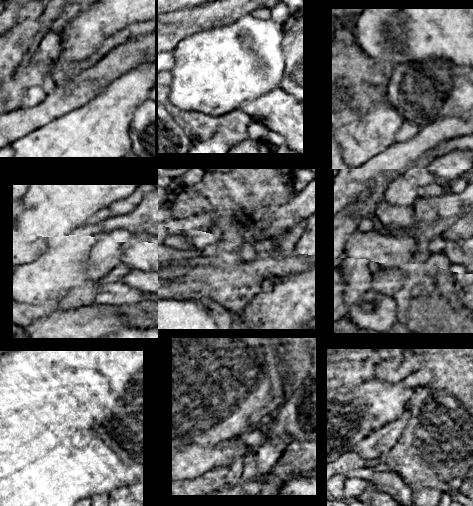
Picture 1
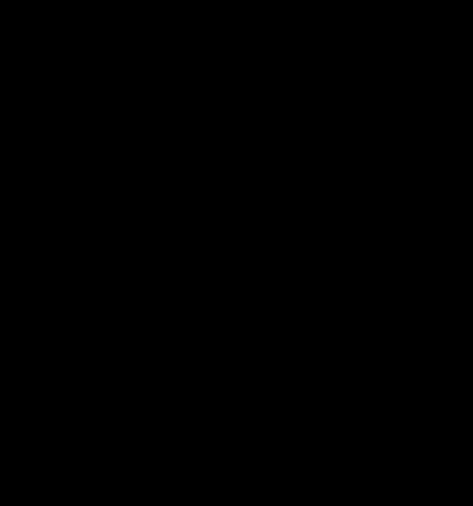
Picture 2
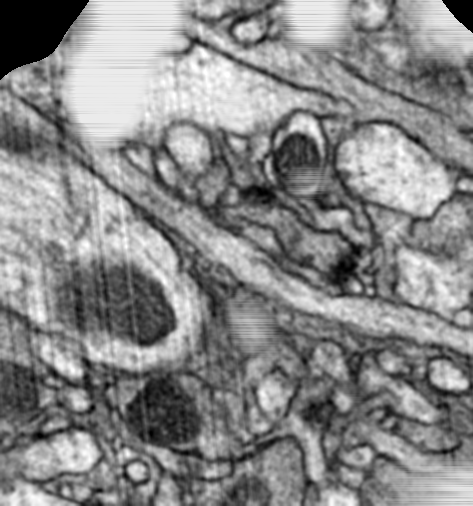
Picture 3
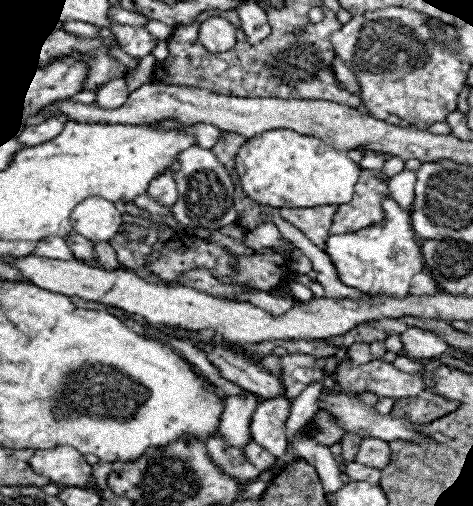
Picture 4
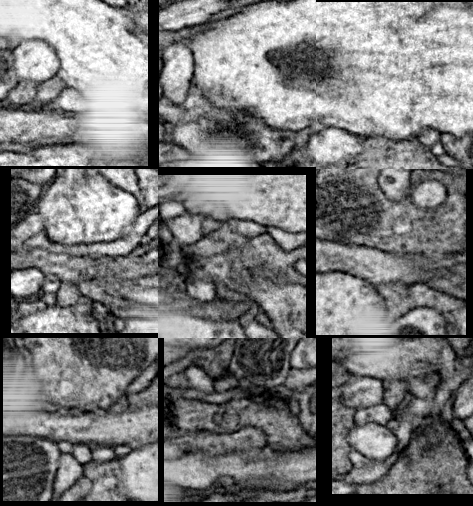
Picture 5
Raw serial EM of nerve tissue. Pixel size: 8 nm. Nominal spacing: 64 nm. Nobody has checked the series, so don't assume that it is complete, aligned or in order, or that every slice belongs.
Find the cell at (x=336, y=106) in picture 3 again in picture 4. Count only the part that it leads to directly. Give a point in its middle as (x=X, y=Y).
(x=206, y=134)

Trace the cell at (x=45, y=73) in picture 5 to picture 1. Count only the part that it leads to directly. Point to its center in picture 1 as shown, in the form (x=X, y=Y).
(x=156, y=253)

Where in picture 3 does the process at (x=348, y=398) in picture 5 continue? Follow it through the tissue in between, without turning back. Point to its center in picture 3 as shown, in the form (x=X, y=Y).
(x=361, y=457)

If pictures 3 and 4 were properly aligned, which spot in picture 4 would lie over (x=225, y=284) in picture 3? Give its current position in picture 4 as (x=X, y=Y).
(x=182, y=337)

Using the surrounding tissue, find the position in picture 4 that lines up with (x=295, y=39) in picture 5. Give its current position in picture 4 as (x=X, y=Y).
(x=126, y=373)

